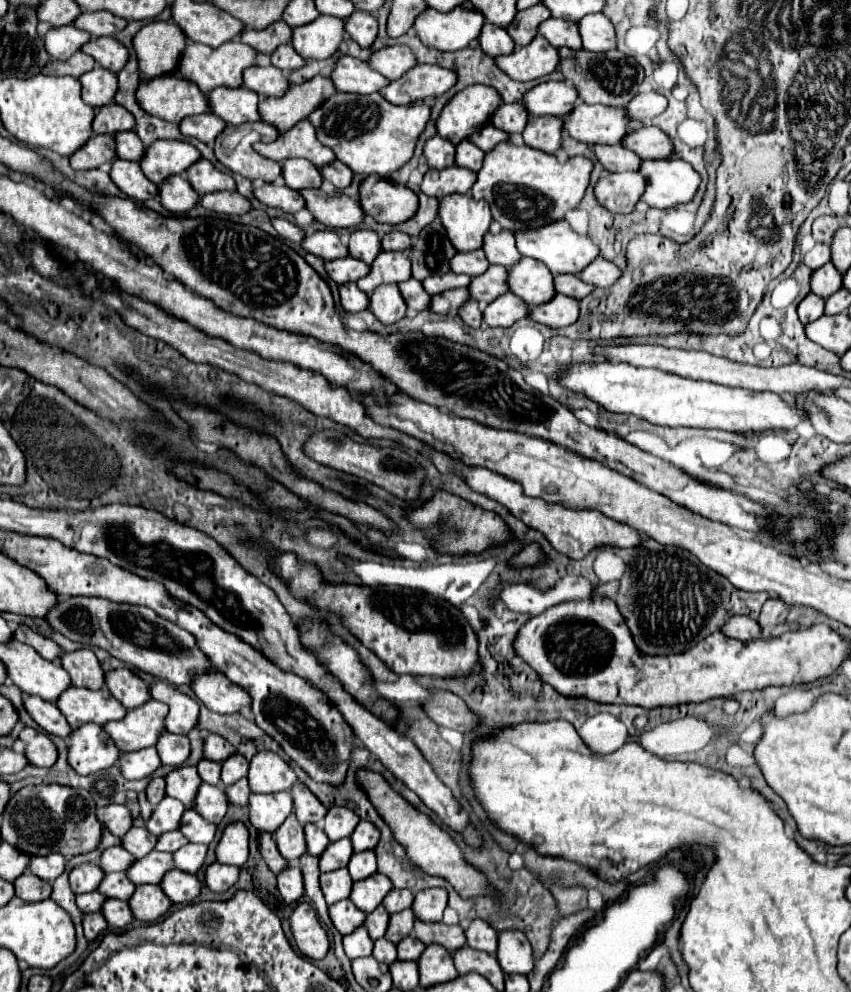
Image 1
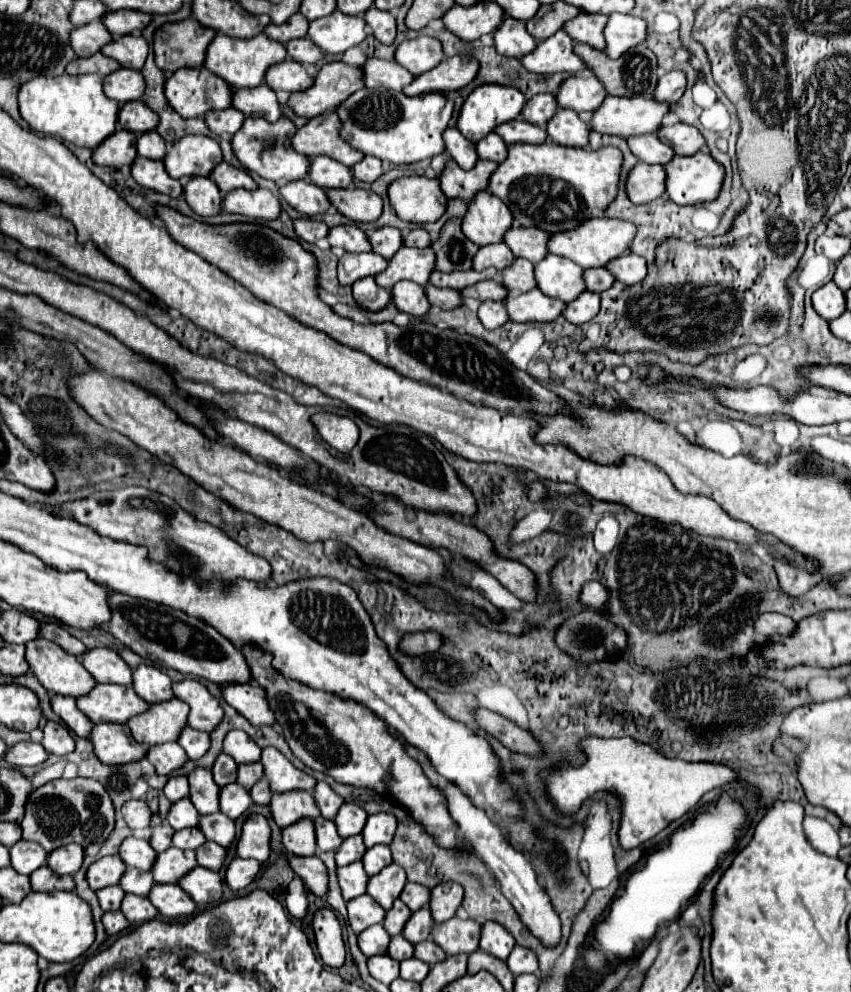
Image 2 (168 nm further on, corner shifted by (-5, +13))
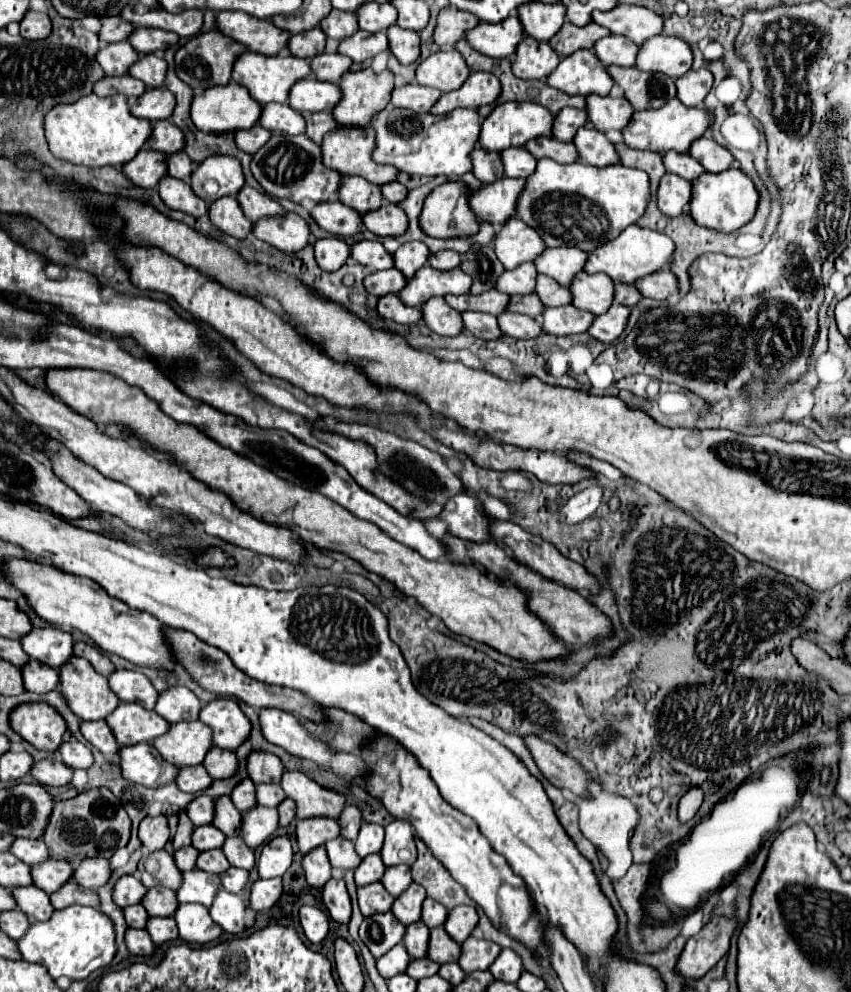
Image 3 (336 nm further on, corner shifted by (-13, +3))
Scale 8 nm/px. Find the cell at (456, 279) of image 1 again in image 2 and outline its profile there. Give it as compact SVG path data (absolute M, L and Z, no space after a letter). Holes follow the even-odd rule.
M485 269L485 271L455 271L455 273L441 273L441 271L435 271L429 279L429 283L433 283L433 287L449 287L449 289L465 289L465 287L471 287L479 281L485 281L485 279L501 279L501 273L497 269Z

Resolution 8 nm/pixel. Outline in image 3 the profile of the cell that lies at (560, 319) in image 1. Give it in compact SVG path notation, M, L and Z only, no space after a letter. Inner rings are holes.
M613 303L609 307L609 311L605 311L603 315L597 315L591 323L591 327L587 329L587 333L593 337L593 339L599 339L599 341L605 341L605 343L611 343L615 341L625 323L627 323L627 317L629 317L629 309L619 305L619 303Z

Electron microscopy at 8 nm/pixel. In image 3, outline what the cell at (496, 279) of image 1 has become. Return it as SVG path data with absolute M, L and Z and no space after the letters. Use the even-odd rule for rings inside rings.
M537 275L535 293L539 295L539 299L545 307L559 307L559 305L571 303L571 295L569 295L567 287L561 287L555 279L549 279L547 275Z

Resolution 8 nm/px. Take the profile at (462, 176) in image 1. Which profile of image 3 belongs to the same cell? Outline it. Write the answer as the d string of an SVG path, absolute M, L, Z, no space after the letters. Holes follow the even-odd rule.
M501 177L493 183L481 185L471 193L469 205L479 219L489 221L491 225L501 225L505 219L515 215L513 207L517 203L517 191L521 191L523 183L525 179Z

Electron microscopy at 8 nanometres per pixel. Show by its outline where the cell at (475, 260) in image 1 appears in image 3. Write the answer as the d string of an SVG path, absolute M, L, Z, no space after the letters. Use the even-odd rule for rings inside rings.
M521 263L515 269L503 271L503 275L497 279L497 289L507 295L527 295L533 293L535 277L537 269L533 263Z

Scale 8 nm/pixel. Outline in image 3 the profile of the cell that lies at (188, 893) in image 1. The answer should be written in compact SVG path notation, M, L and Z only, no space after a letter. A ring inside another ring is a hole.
M221 887L209 907L209 915L225 933L237 935L245 927L245 907L247 907L245 897L227 893Z

